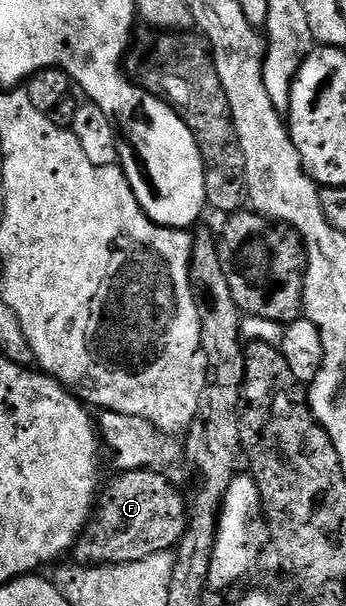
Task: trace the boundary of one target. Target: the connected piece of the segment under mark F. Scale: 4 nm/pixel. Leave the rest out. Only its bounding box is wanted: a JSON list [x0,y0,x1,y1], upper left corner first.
[72,468,186,566]

